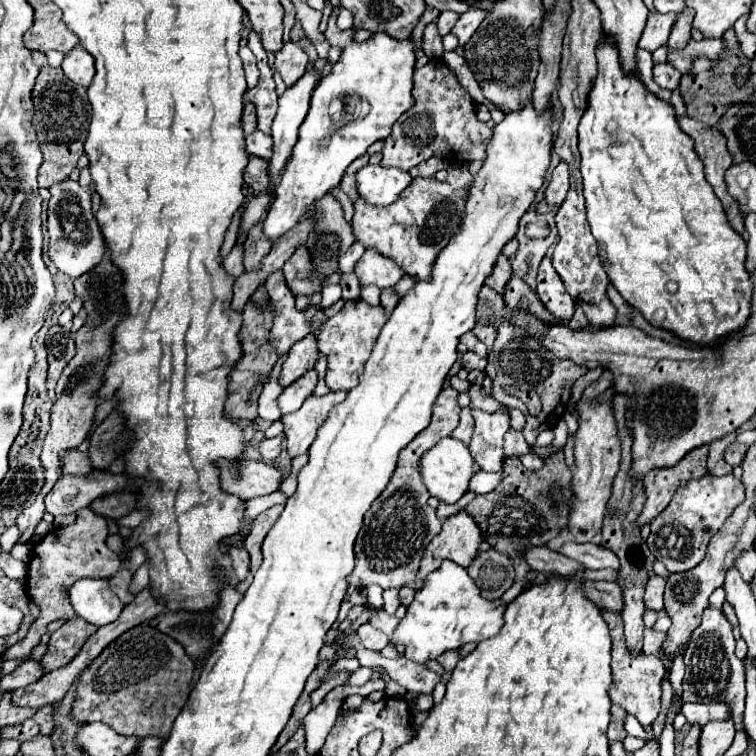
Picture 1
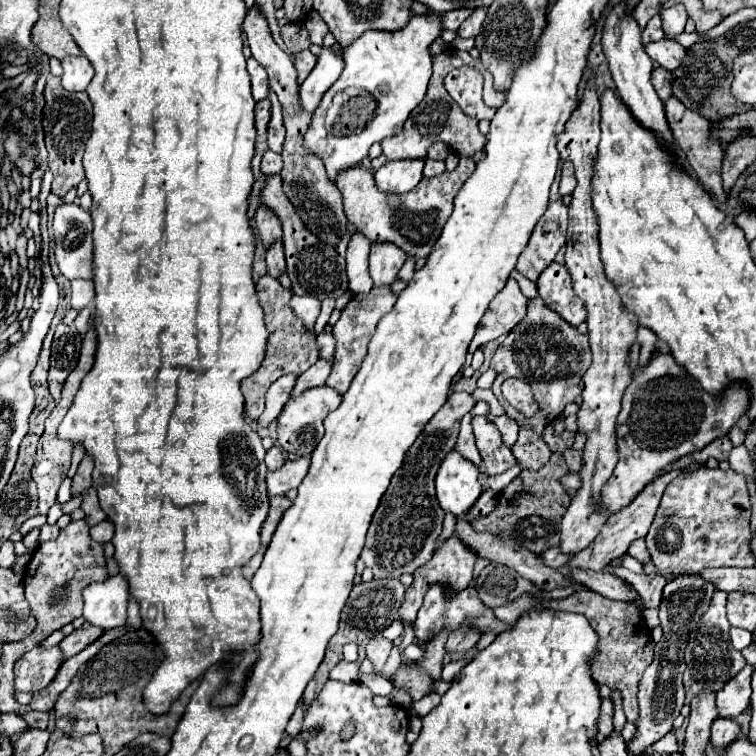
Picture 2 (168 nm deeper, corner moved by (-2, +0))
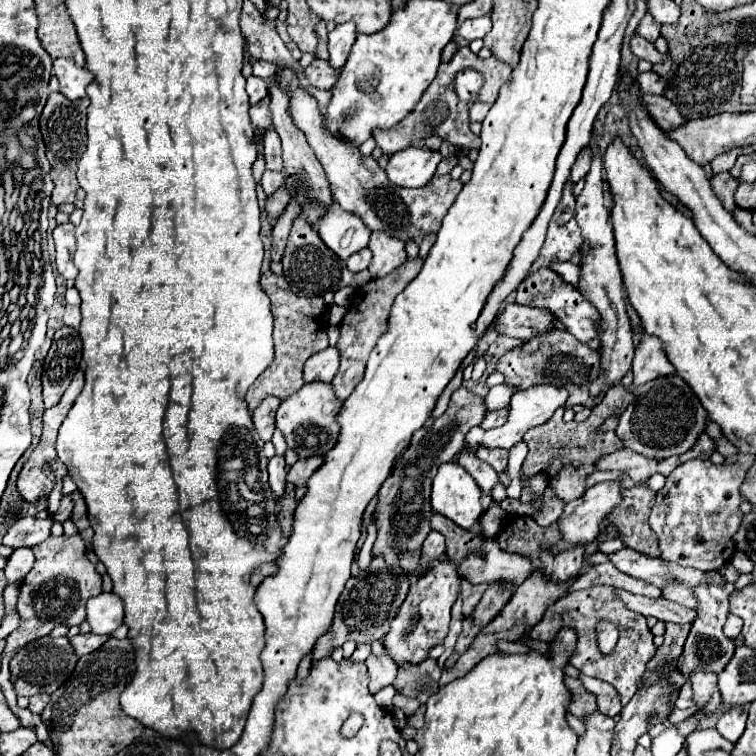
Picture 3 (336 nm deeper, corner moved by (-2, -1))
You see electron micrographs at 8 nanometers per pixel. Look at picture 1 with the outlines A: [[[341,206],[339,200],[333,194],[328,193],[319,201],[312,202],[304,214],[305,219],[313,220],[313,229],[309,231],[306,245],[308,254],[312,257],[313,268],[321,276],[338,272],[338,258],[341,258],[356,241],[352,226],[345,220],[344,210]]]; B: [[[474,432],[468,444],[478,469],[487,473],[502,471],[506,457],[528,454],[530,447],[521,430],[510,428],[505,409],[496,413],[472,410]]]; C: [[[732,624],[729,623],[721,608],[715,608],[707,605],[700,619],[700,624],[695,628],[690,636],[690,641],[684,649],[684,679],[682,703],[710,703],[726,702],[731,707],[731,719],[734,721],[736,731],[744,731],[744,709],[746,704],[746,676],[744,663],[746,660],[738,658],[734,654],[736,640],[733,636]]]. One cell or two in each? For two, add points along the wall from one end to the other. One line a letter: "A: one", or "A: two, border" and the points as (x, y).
A: one
B: two, border (510, 428), (503, 436), (503, 453), (506, 456)
C: one

